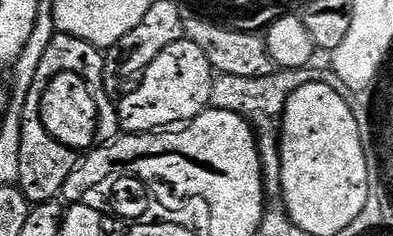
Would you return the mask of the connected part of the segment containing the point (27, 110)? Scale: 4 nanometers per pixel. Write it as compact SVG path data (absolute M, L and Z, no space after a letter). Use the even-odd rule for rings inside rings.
M62 34L52 36L45 54L41 58L41 66L37 66L37 71L33 76L33 86L27 91L27 98L22 101L19 108L22 130L21 174L19 175L18 187L21 189L23 197L32 205L54 201L62 193L64 182L68 180L69 174L72 173L79 161L78 153L55 141L41 122L40 99L47 82L54 75L62 72L72 72L80 76L83 72L83 64L91 64L91 72L103 72L103 68L95 68L95 64L104 63L105 60L100 49L94 48L89 42L85 42L76 36L64 36Z

